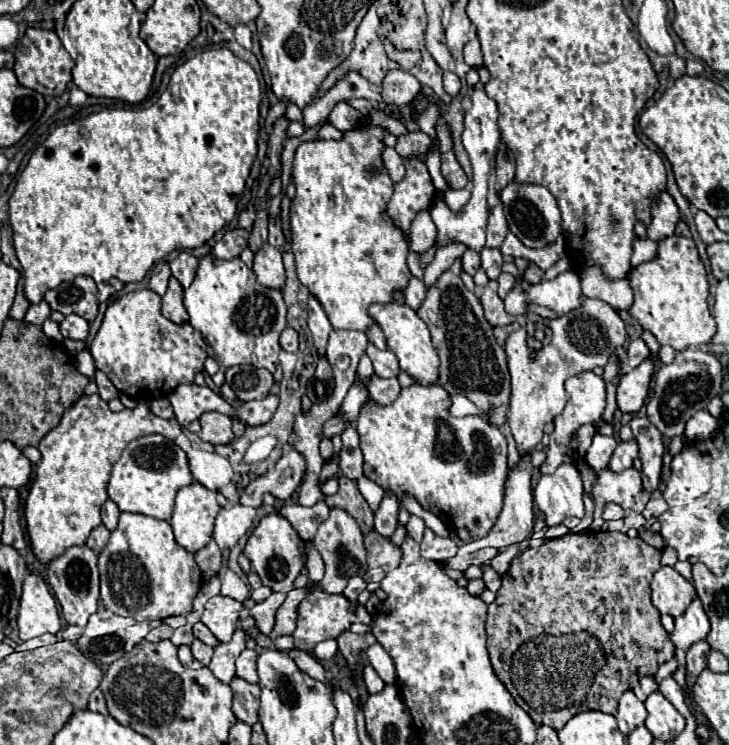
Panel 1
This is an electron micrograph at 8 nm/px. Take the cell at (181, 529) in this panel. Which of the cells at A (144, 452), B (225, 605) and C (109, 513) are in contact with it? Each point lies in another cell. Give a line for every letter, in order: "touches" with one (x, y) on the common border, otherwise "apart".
A: touches (175, 497)
B: apart
C: apart

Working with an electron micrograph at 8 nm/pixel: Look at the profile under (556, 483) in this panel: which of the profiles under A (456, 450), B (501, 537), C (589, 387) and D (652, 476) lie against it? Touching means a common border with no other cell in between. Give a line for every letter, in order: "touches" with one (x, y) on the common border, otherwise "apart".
A: apart
B: touches (533, 501)
C: touches (559, 466)
D: apart

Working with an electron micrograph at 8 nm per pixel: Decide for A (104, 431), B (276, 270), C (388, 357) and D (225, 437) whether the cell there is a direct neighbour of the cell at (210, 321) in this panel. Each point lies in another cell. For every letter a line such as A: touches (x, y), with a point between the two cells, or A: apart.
A: apart
B: touches (262, 284)
C: apart
D: apart

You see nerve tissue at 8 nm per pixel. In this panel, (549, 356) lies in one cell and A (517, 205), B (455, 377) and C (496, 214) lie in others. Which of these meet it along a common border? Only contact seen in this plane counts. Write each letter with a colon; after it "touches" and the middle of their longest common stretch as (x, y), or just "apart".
A: apart
B: touches (510, 381)
C: apart

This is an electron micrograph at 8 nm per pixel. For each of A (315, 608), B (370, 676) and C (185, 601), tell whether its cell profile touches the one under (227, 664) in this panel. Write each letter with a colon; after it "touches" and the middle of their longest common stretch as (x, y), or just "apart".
A: apart
B: apart
C: apart

